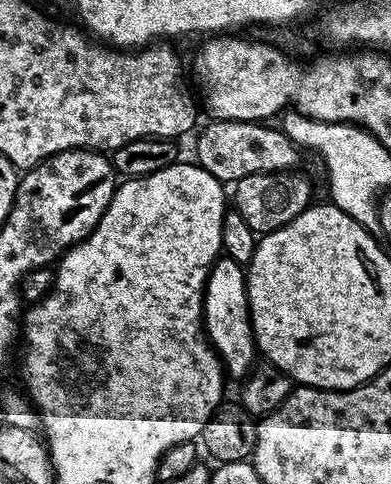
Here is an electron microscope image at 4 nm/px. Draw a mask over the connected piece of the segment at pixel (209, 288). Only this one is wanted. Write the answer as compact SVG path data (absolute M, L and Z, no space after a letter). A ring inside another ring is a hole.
M220 256L211 265L207 283L203 289L203 328L208 342L219 355L224 371L236 380L242 380L251 373L257 362L255 333L251 327L251 309L247 299L247 275L242 262Z

